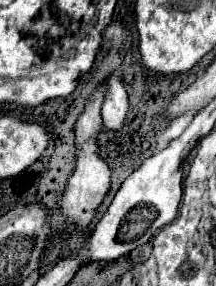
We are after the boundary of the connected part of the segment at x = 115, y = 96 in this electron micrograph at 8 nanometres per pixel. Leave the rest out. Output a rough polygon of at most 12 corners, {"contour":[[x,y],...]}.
{"contour":[[116,74],[106,80],[102,122],[118,130],[128,112],[128,96]]}

